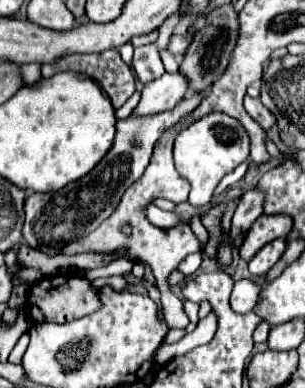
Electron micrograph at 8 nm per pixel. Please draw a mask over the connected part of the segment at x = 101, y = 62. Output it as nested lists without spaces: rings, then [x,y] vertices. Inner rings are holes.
[[[107,49],[93,55],[67,55],[53,65],[43,65],[43,77],[51,77],[61,71],[79,71],[101,83],[115,109],[119,109],[135,93],[135,73],[123,63],[117,49]]]

